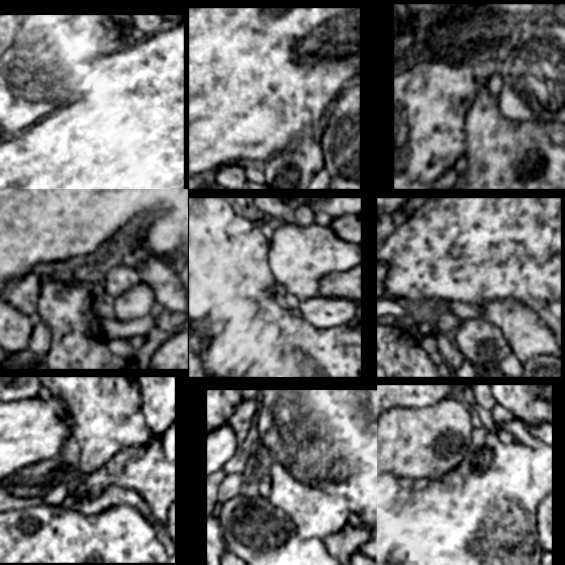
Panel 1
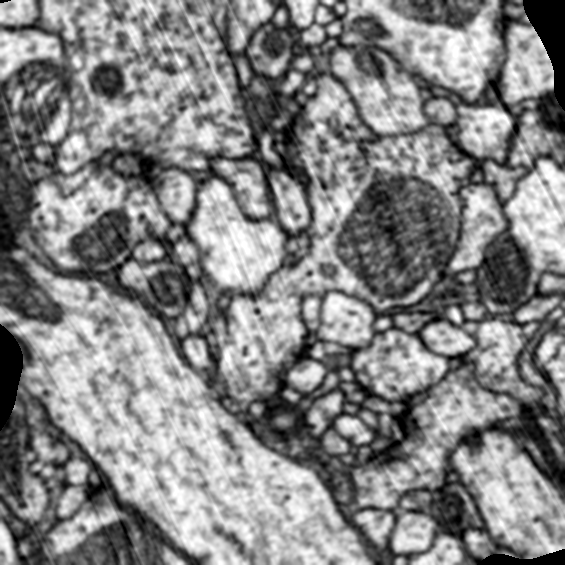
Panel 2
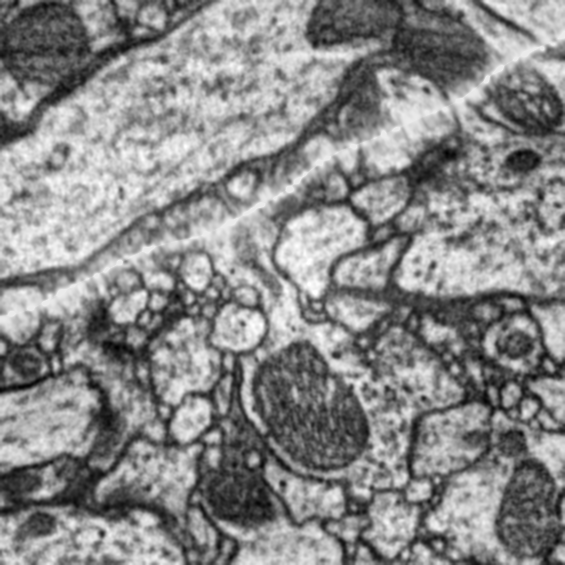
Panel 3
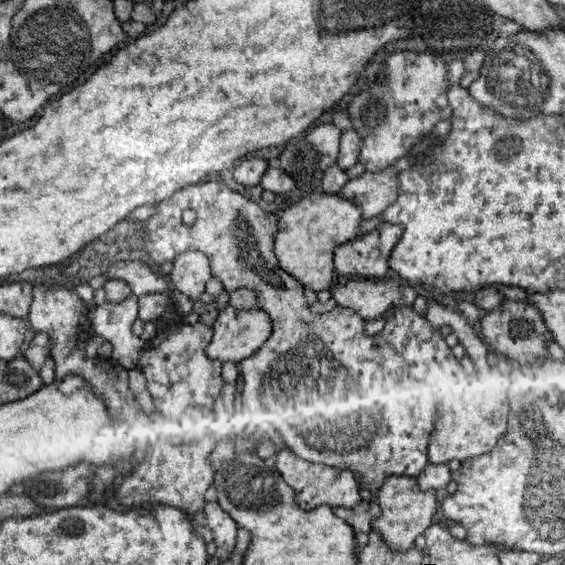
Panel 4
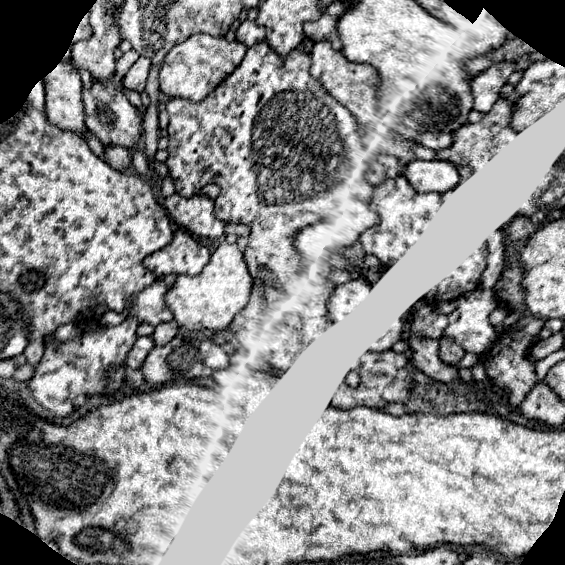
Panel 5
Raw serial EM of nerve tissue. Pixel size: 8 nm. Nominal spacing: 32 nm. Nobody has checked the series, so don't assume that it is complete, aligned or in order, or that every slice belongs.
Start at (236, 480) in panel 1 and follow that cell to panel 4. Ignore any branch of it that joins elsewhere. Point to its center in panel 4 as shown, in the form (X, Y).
(225, 451)

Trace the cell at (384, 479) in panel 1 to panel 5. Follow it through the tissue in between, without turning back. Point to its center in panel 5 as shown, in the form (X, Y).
(249, 33)

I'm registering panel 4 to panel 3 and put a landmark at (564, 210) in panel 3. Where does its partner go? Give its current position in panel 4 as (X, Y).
(549, 201)

